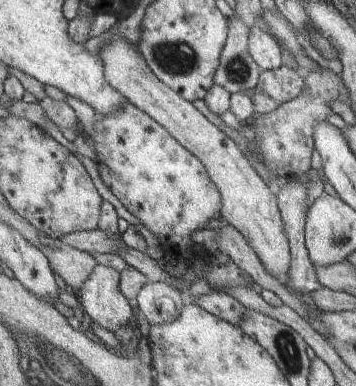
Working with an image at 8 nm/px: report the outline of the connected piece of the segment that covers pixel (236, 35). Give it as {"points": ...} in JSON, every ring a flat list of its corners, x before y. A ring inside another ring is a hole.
{"points":[[237,16,230,18,229,37,220,55,220,69,216,84,230,94,237,92,253,93,258,90,260,66,253,61,248,48,251,28]]}

